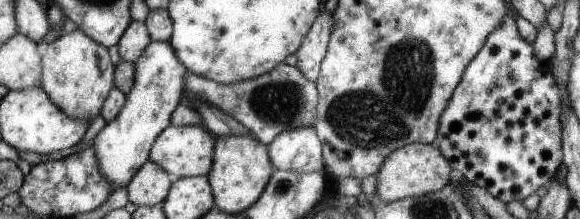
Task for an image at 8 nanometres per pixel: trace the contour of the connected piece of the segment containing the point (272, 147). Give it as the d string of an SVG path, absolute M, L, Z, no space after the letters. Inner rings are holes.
M314 127L287 129L267 144L267 153L275 170L311 173L325 171L322 143Z

